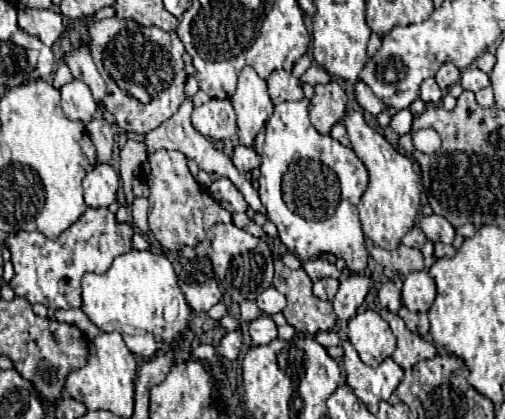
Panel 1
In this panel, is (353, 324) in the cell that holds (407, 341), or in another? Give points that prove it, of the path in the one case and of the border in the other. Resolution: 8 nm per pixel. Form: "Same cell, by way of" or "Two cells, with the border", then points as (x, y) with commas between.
Two cells, with the border (379, 313), (389, 323), (390, 329), (392, 330), (392, 333), (396, 336), (397, 339), (397, 347), (394, 351), (394, 354), (391, 357)

